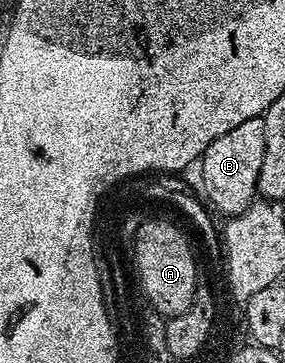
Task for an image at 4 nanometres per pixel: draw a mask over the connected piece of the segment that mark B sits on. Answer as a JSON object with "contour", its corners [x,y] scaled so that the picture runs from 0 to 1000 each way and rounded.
{"contour":[[[916,322],[867,328],[867,339],[839,339],[839,350],[811,350],[796,372],[768,372],[740,405],[705,430],[698,463],[719,485],[719,521],[747,551],[747,565],[804,603],[846,590],[905,540],[902,507],[909,471],[923,460],[930,424],[930,339]]]}

